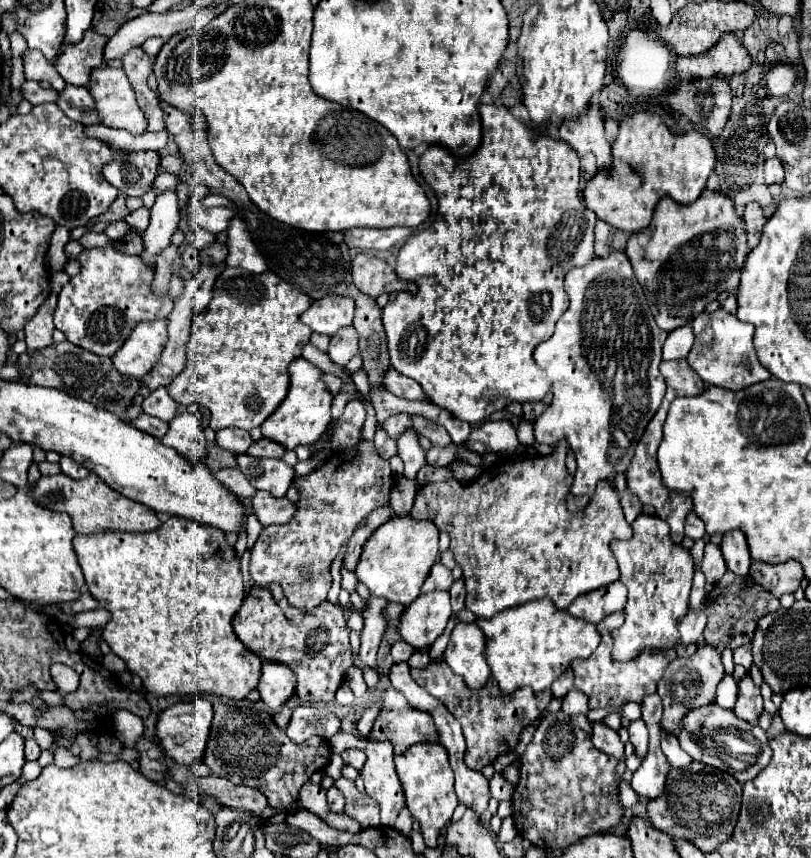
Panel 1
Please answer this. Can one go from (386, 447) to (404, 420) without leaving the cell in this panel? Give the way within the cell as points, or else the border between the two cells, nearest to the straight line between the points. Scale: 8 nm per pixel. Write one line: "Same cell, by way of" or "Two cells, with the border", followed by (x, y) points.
Two cells, with the border (379, 427), (386, 433), (386, 436), (389, 436), (391, 439), (394, 439), (397, 442)

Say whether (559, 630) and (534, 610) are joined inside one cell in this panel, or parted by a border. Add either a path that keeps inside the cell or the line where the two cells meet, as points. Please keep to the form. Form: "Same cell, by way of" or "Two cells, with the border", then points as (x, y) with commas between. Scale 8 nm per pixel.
Same cell, by way of (542, 612)

